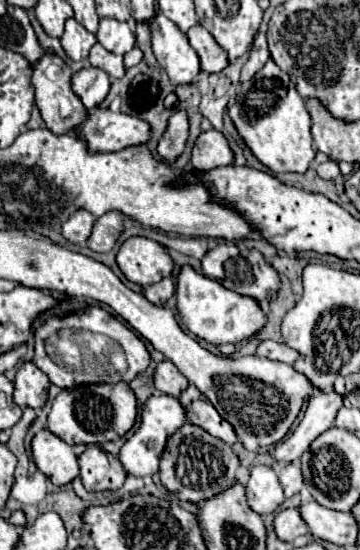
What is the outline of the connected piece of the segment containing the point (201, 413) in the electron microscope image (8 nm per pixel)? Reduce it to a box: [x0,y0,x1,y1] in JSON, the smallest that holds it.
[179,384,237,444]

